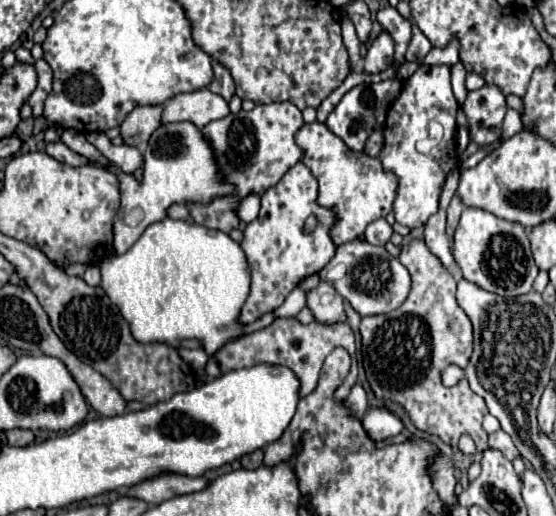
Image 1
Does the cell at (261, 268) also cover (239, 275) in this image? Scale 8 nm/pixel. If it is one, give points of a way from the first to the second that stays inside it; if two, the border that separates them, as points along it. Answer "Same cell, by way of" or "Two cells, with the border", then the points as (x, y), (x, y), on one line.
Two cells, with the border (240, 244), (248, 261), (252, 283), (250, 294), (243, 305), (239, 321), (242, 324), (248, 325), (254, 323), (263, 315), (273, 312)

